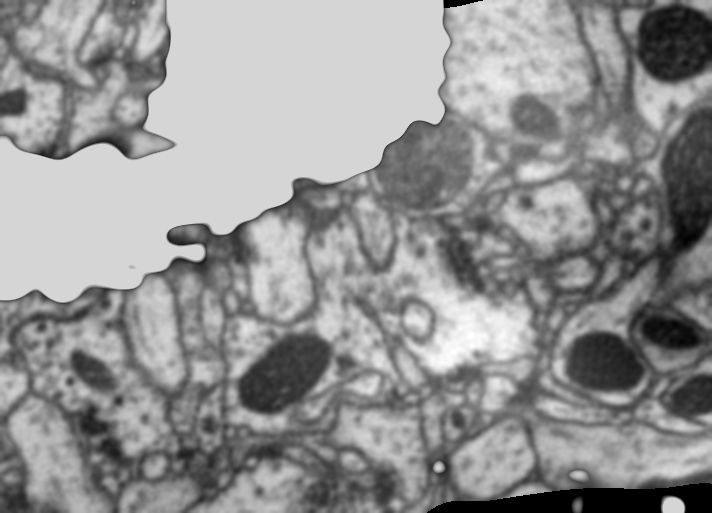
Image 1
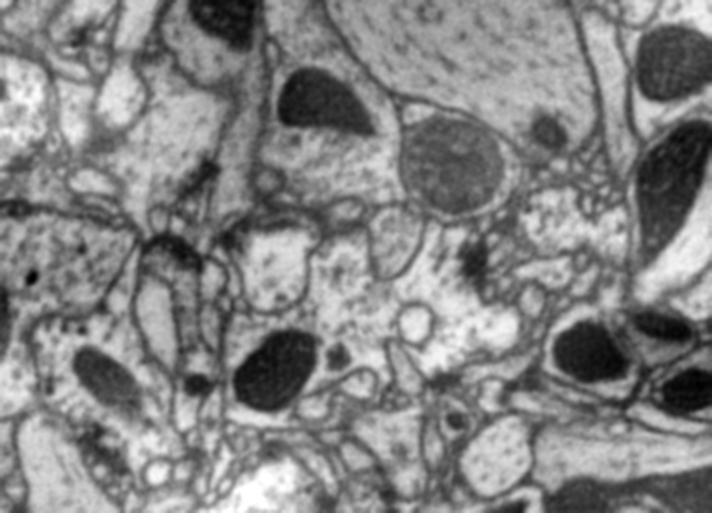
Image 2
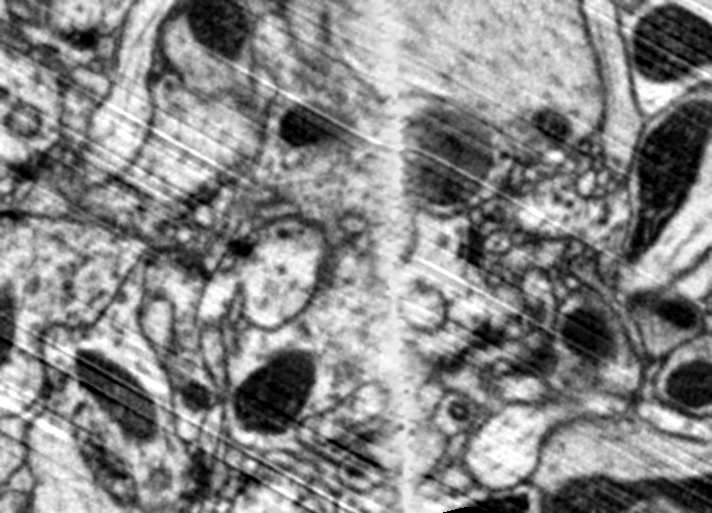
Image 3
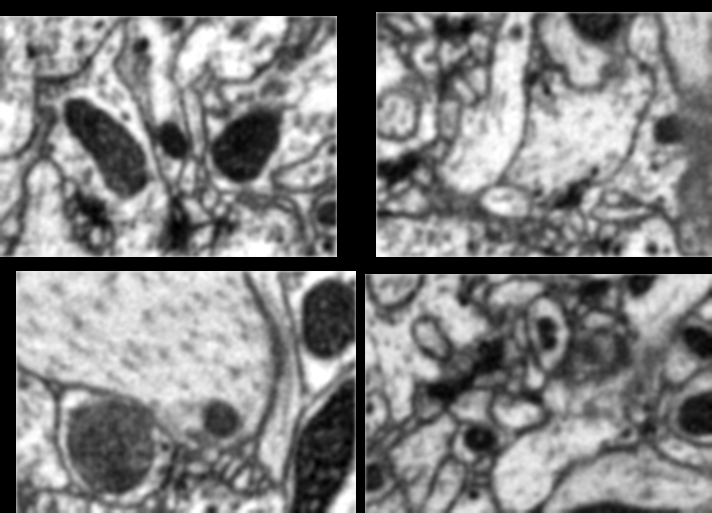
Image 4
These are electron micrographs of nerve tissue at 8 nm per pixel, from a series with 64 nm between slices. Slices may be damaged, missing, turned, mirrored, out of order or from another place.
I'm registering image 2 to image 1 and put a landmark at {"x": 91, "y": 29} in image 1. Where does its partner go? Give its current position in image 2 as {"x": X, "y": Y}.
{"x": 68, "y": 12}

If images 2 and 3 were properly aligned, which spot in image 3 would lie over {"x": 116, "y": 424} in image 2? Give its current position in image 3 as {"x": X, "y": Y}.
{"x": 119, "y": 427}

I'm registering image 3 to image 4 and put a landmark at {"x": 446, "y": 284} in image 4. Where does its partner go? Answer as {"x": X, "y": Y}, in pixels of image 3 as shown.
{"x": 446, "y": 257}

